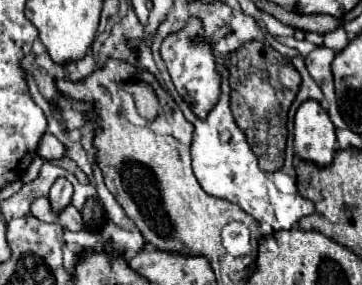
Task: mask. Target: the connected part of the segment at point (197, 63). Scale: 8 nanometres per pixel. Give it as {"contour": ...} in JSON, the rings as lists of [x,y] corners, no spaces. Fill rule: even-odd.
{"contour":[[[191,17],[185,21],[183,29],[167,35],[161,43],[161,57],[167,65],[167,71],[173,79],[175,89],[185,99],[185,103],[191,107],[193,115],[203,121],[221,97],[221,75],[217,71],[217,61],[215,61],[213,49],[209,45],[209,41],[203,39],[201,19]]]}

